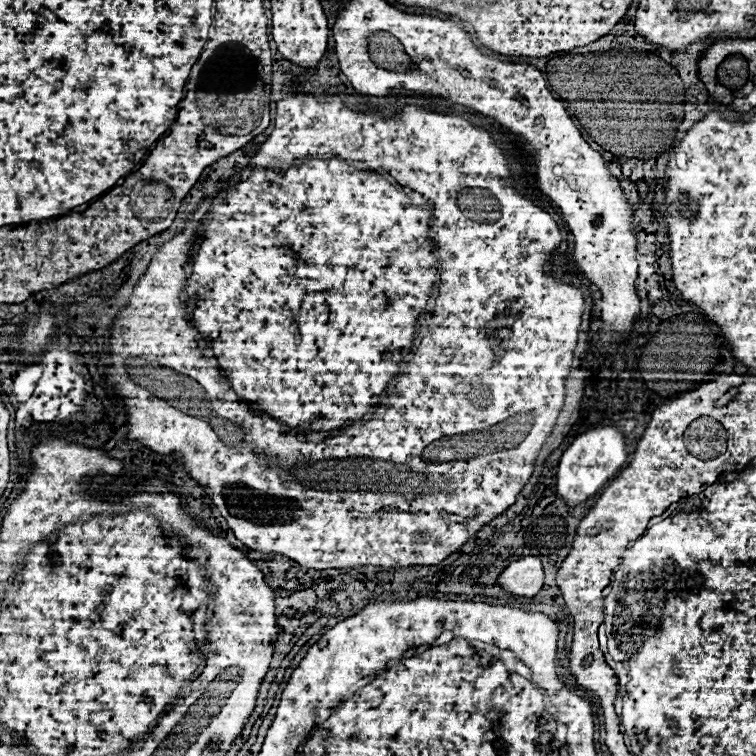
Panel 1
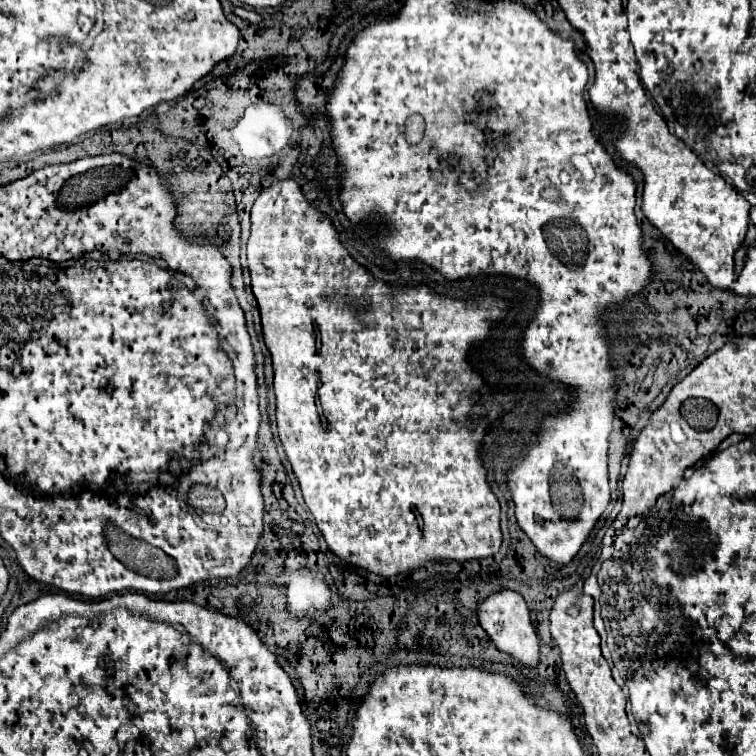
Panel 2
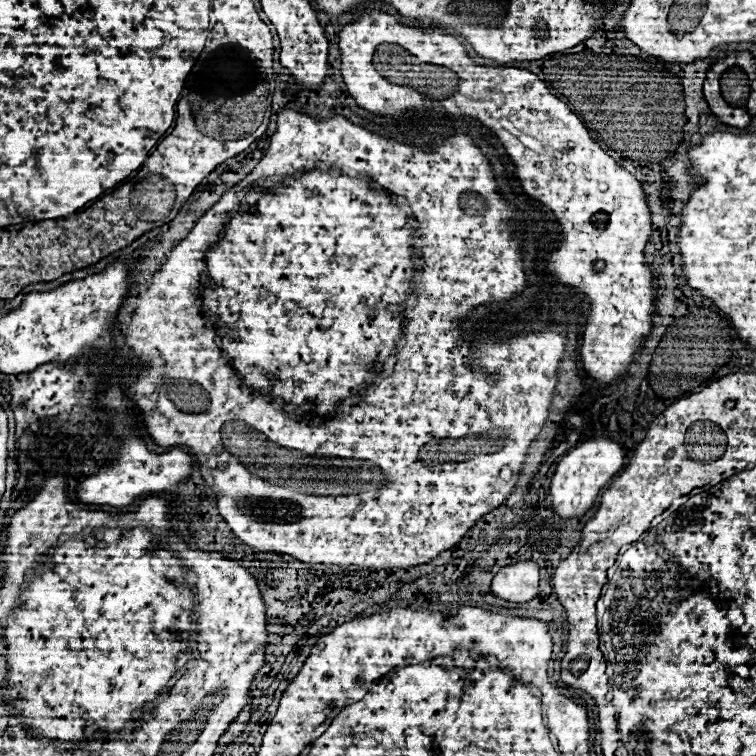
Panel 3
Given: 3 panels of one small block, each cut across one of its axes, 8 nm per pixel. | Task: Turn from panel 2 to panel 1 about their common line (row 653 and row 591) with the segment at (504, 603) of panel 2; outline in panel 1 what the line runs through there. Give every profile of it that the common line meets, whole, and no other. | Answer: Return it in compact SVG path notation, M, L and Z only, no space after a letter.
M526 556L512 562L508 568L504 568L504 572L498 576L496 582L496 586L504 588L506 592L526 598L536 596L542 590L542 584L544 584L544 572L536 556Z

